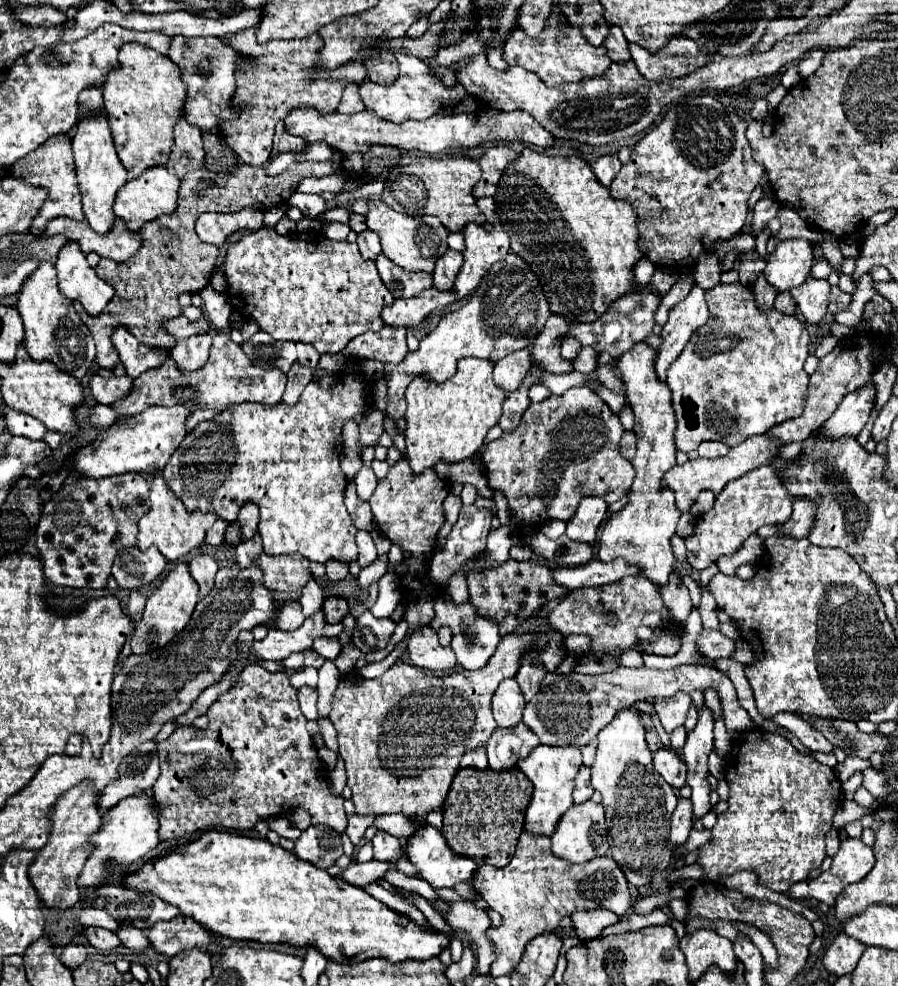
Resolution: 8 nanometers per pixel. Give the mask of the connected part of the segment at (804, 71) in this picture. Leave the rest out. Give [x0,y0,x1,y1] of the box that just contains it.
[798,50,824,78]

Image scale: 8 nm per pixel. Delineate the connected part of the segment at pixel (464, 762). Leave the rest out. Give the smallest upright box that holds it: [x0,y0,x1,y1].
[460,748,488,770]

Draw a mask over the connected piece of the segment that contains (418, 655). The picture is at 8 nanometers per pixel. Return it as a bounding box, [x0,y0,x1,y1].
[408,626,456,672]

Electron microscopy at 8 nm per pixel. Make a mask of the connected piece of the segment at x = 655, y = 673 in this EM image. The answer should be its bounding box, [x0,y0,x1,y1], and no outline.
[522,666,750,748]

